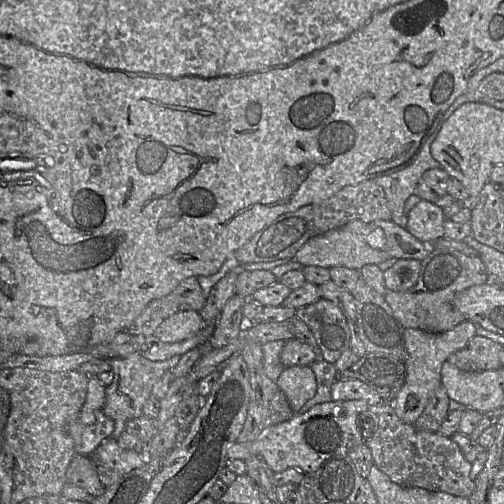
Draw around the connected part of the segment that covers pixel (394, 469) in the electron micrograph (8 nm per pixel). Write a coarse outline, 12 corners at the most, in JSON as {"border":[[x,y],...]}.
{"border":[[369,406],[374,466],[404,487],[468,498],[472,463],[438,432]]}

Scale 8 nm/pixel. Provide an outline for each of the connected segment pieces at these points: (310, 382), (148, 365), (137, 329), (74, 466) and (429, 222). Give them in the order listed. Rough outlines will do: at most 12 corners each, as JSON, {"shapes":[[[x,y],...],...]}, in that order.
{"shapes":[[[310,366],[285,368],[277,385],[295,414],[317,392]],[[138,352],[107,360],[113,380],[103,413],[112,438],[142,415],[154,384],[181,356],[153,362]],[[197,278],[150,302],[125,331],[152,336],[168,317],[200,312]],[[74,456],[67,484],[93,498],[105,491],[90,456]],[[421,199],[406,230],[424,243],[444,236],[441,207]]]}

